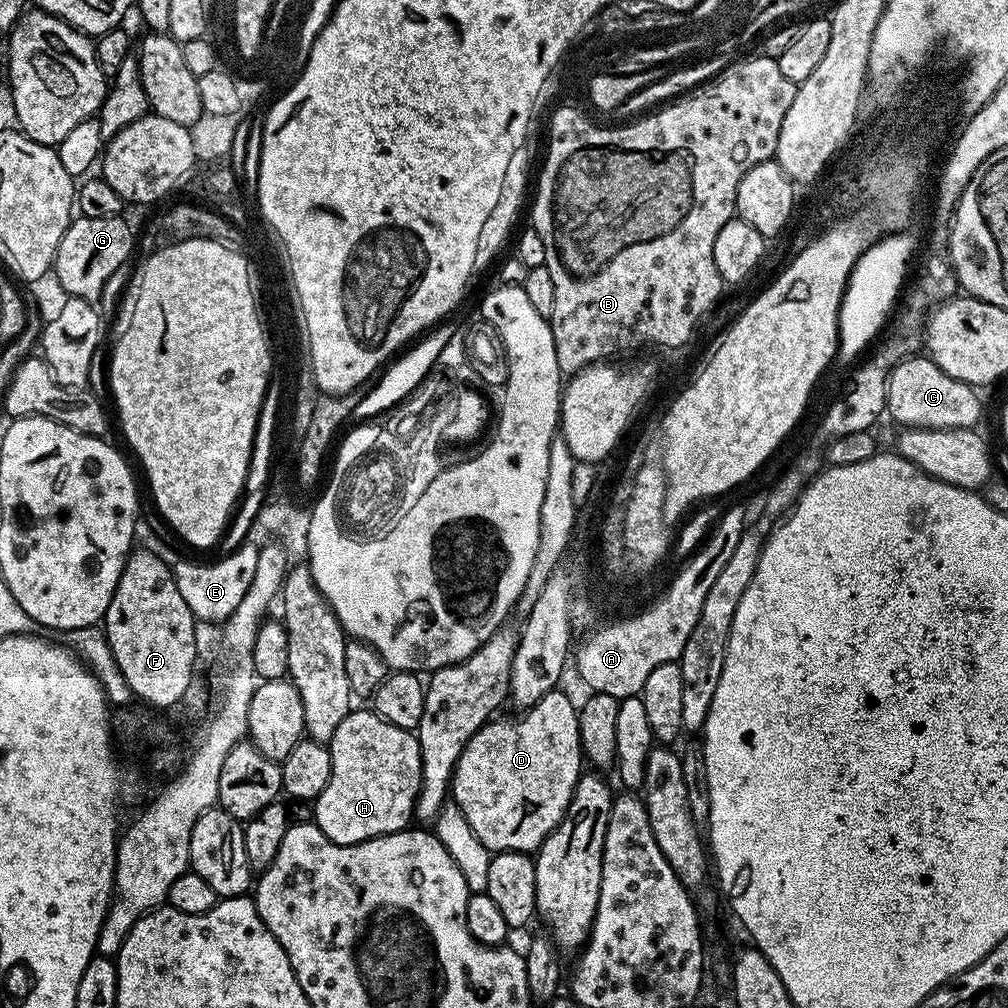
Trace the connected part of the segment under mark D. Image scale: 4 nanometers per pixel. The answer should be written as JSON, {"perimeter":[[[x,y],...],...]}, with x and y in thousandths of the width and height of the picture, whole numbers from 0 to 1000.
{"perimeter":[[[549,685],[519,707],[517,714],[489,712],[466,732],[458,744],[448,768],[446,790],[462,808],[470,827],[478,831],[484,844],[531,846],[536,836],[554,819],[563,805],[569,780],[577,769],[577,743],[575,741],[575,711],[572,699],[563,695],[557,685]]]}

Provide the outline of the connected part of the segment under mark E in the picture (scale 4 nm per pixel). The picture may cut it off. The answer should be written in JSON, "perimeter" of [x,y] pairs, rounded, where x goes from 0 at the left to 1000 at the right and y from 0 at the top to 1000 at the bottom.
{"perimeter":[[[246,538],[224,554],[210,560],[190,560],[176,557],[172,561],[177,585],[180,586],[181,593],[184,594],[195,616],[221,619],[226,615],[248,582],[253,570],[257,548],[255,539]]]}

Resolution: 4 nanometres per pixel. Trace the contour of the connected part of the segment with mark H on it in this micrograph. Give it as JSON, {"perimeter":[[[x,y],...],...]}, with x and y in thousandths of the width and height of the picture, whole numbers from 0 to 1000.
{"perimeter":[[[371,704],[353,705],[346,705],[345,710],[335,716],[335,724],[331,724],[331,732],[327,736],[327,776],[323,776],[323,784],[319,784],[317,791],[312,795],[312,815],[319,827],[332,837],[358,837],[372,829],[402,824],[411,813],[409,805],[419,772],[419,752],[412,729],[406,723],[383,716]]]}

